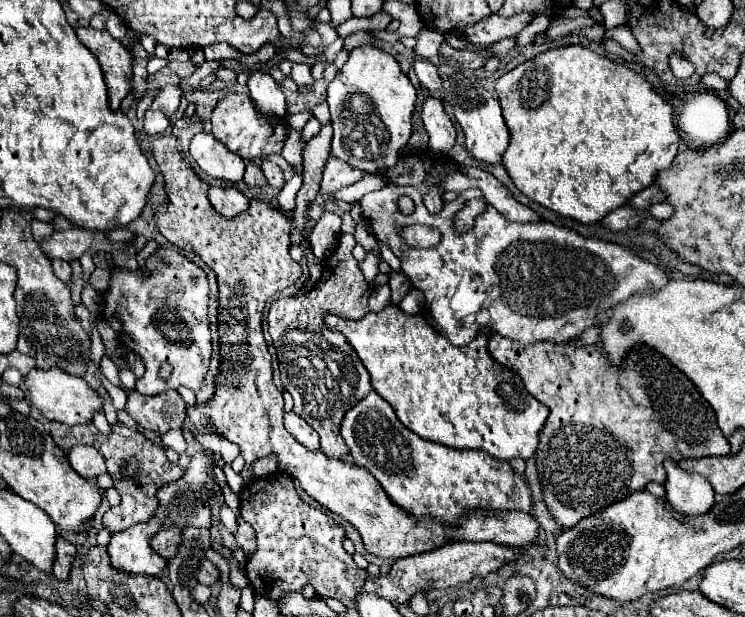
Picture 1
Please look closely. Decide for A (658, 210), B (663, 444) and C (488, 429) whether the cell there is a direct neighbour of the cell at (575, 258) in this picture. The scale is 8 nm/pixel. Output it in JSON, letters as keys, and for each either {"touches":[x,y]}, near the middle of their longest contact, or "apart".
{"A":"apart","B":{"touches":[530,344]},"C":{"touches":[453,343]}}

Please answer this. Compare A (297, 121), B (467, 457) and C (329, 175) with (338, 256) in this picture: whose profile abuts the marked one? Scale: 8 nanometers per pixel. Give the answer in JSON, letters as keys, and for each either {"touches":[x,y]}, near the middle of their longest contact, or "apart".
{"A":"apart","B":{"touches":[342,420]},"C":"apart"}

